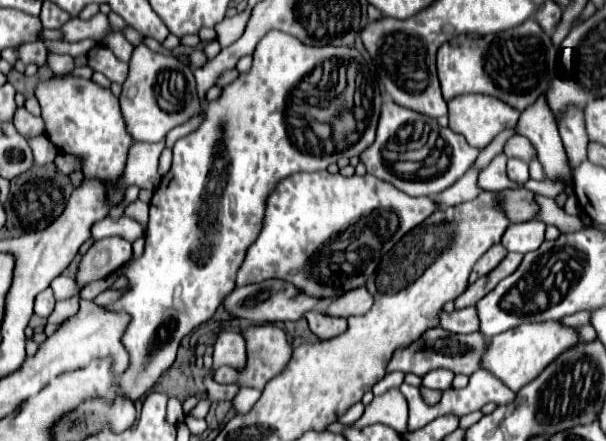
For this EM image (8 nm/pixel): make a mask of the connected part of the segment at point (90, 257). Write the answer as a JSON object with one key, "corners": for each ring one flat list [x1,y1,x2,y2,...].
{"corners":[[112,236,94,242,94,246,84,254,76,282,82,288,84,284,104,278,112,272,116,272,120,266,124,266,132,258,132,244,124,238]]}

